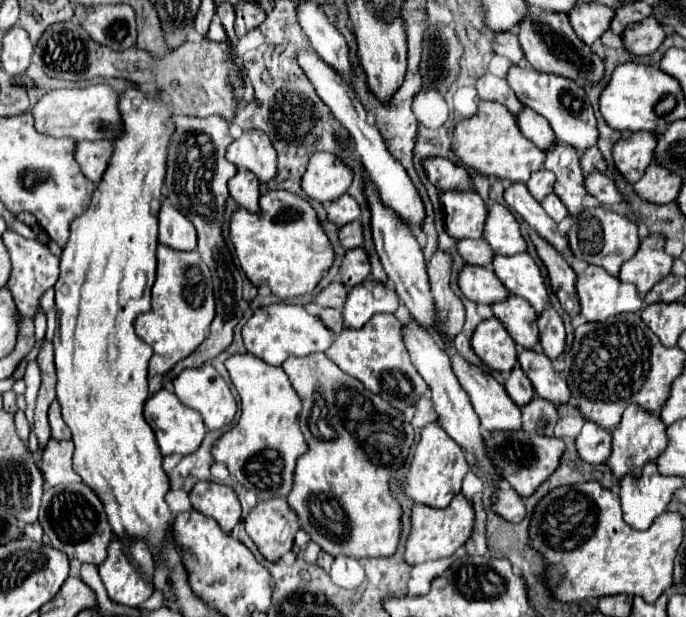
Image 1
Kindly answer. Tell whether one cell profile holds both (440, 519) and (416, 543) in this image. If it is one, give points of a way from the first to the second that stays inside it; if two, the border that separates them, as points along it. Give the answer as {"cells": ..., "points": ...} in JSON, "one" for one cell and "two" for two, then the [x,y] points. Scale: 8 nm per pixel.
{"cells":"one","points":[[417,539]]}

